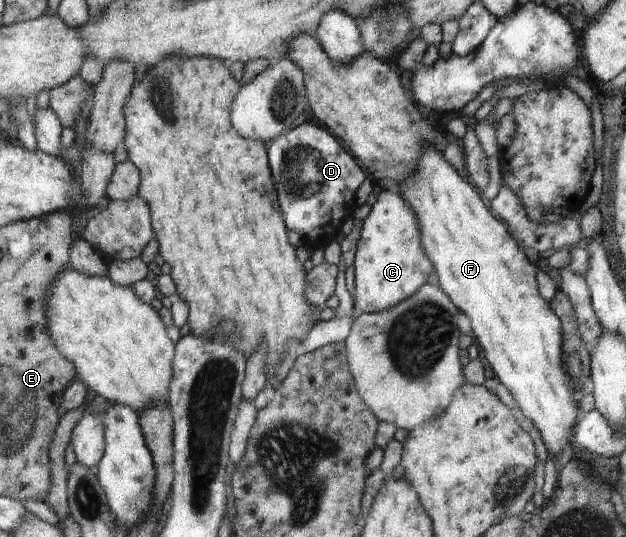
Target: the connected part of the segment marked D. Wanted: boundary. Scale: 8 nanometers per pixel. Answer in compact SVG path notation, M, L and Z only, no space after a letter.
M304 122L272 141L269 151L271 174L280 193L279 206L286 215L286 227L300 233L306 249L325 249L334 240L342 219L352 211L356 189L364 181L362 169L352 155L324 129Z

